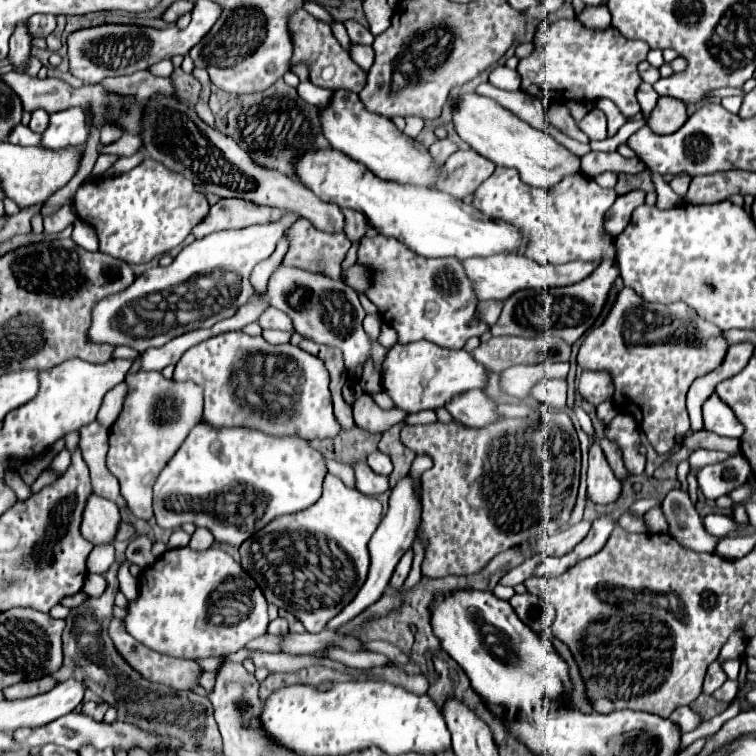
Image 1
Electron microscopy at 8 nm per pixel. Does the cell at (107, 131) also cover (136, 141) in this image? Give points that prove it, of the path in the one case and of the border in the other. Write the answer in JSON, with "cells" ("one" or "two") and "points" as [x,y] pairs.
{"cells":"two","points":[[101,145],[109,145],[113,142],[116,142],[118,139],[122,137],[125,131]]}

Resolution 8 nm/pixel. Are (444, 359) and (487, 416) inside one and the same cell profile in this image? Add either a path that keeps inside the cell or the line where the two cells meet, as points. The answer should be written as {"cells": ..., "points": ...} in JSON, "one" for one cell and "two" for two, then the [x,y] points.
{"cells":"two","points":[[444,407],[445,405],[447,405],[449,401],[451,401],[453,397],[457,397],[461,393],[467,393],[468,390],[480,389],[484,391]]}

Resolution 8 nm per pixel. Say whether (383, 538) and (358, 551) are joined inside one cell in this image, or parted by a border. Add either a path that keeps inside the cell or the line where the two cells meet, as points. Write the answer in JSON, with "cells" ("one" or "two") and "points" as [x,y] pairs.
{"cells":"two","points":[[327,625],[334,616],[337,616],[352,602],[356,594],[359,593],[360,588],[364,585],[370,567],[368,542],[378,529],[383,516]]}

